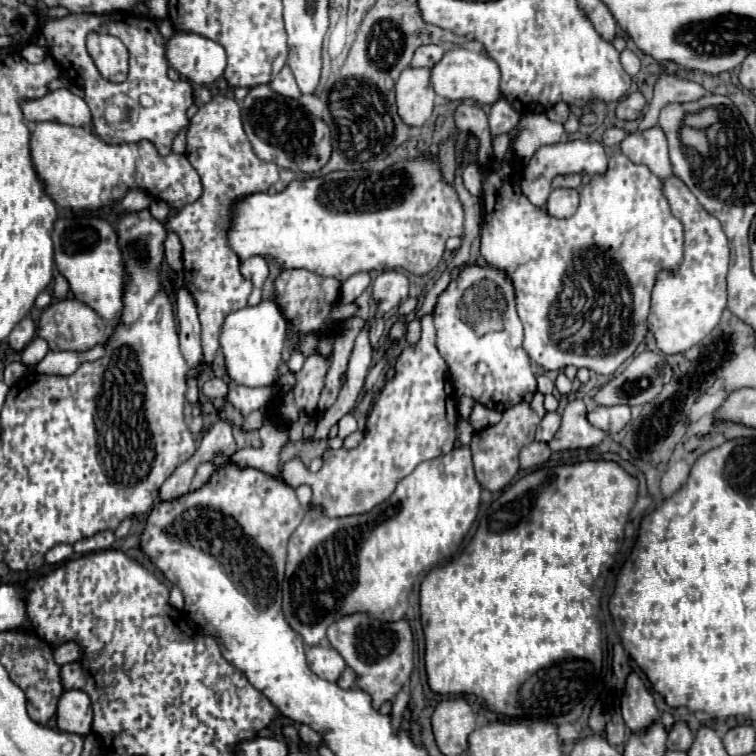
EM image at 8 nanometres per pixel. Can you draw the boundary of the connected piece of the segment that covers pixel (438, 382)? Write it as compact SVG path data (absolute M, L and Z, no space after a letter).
M432 315L422 317L422 339L414 345L402 351L402 355L396 361L396 377L384 385L378 401L374 403L368 419L366 419L366 435L362 443L356 449L326 449L324 451L324 465L318 473L310 473L304 469L304 463L300 459L292 459L284 465L282 477L288 485L310 485L312 489L312 507L318 507L324 515L336 519L336 517L348 517L348 515L364 515L370 513L376 505L384 503L396 489L396 485L410 475L422 461L440 457L448 453L454 447L456 441L456 403L454 403L454 389L448 381L448 367L440 353L434 347L434 323Z

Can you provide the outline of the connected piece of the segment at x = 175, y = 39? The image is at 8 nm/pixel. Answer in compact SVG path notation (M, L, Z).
M174 31L174 35L170 39L166 39L164 55L166 55L168 65L192 83L216 81L224 73L224 65L226 65L226 53L216 41L202 37L198 33L186 33L186 31Z

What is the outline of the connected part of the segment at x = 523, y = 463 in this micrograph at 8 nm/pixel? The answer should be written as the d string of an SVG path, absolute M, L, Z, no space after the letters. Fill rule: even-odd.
M532 441L530 445L526 445L522 451L520 451L520 467L522 469L534 469L534 467L540 467L548 461L550 457L550 447L546 443L538 443L538 441Z

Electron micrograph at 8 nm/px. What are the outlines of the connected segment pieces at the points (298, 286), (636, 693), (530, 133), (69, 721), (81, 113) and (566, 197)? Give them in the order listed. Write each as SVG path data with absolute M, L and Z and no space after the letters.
M286 269L274 283L274 301L280 305L284 317L288 319L288 329L308 333L308 337L304 337L298 347L306 357L318 351L318 333L324 333L330 327L326 325L326 317L332 309L332 301L338 301L338 291L340 281L334 277L320 277L306 269Z
M634 671L626 677L620 705L626 727L634 733L642 733L652 721L658 721L658 709L654 705L654 699L646 689L644 681Z
M544 113L522 115L518 127L520 133L510 141L509 147L516 155L522 155L522 159L530 159L536 149L558 143L564 135L564 125L550 121Z
M64 691L58 701L58 729L76 733L76 735L88 735L92 725L92 707L90 699L84 691Z
M56 89L38 99L22 99L20 109L24 119L34 121L58 121L66 125L88 125L90 109L82 97L70 89Z
M554 189L548 197L546 211L552 217L572 217L578 209L578 191L576 189Z

